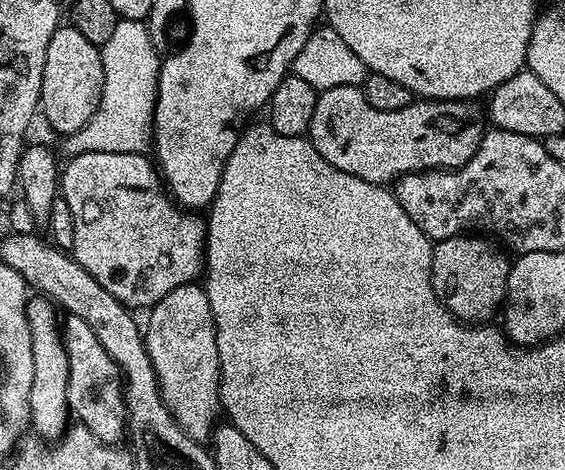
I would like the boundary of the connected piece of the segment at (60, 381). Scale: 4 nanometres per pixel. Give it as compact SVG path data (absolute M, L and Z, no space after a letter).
M36 295L28 302L25 309L29 320L31 350L34 359L34 381L31 384L29 409L31 432L35 436L51 443L64 436L64 430L70 423L68 407L68 356L62 338L62 325L56 321L58 309L52 301L43 295Z

